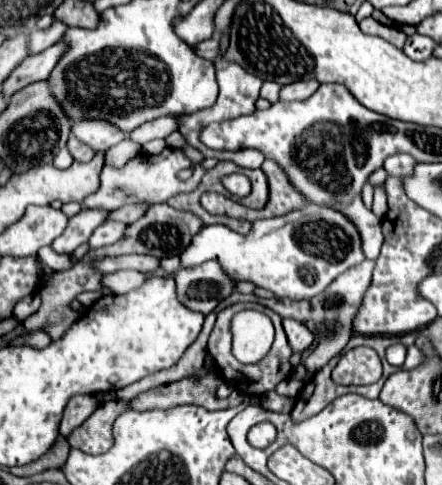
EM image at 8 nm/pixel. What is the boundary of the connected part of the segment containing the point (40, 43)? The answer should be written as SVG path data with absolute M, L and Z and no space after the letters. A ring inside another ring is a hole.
M53 19L51 27L47 27L47 29L35 29L35 31L29 35L29 51L31 51L31 53L41 53L43 49L47 49L47 47L51 47L53 43L61 41L67 29L69 29L69 27L67 27L63 21L59 21L59 19Z

